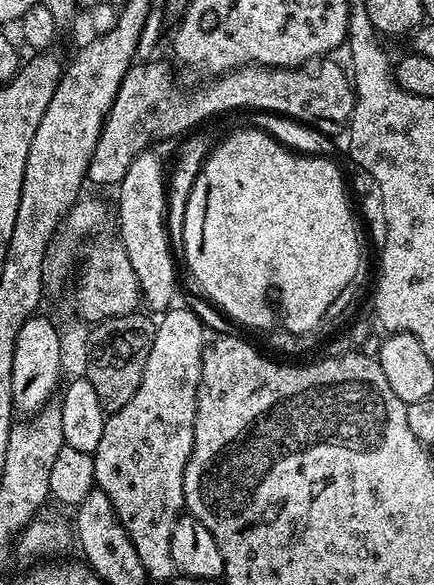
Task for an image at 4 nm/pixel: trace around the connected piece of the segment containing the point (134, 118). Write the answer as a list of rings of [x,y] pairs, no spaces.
[[[159,59],[134,63],[118,87],[116,102],[104,120],[100,131],[98,147],[88,160],[87,180],[96,185],[119,186],[120,180],[130,171],[130,163],[138,159],[144,149],[149,148],[163,133],[180,129],[191,121],[224,113],[227,109],[250,109],[279,113],[302,124],[312,125],[321,132],[336,135],[347,126],[354,111],[356,90],[352,78],[333,59],[317,59],[299,67],[273,67],[271,65],[242,65],[223,75],[217,76],[216,89],[204,89],[189,99],[188,105],[180,98],[168,65]]]

